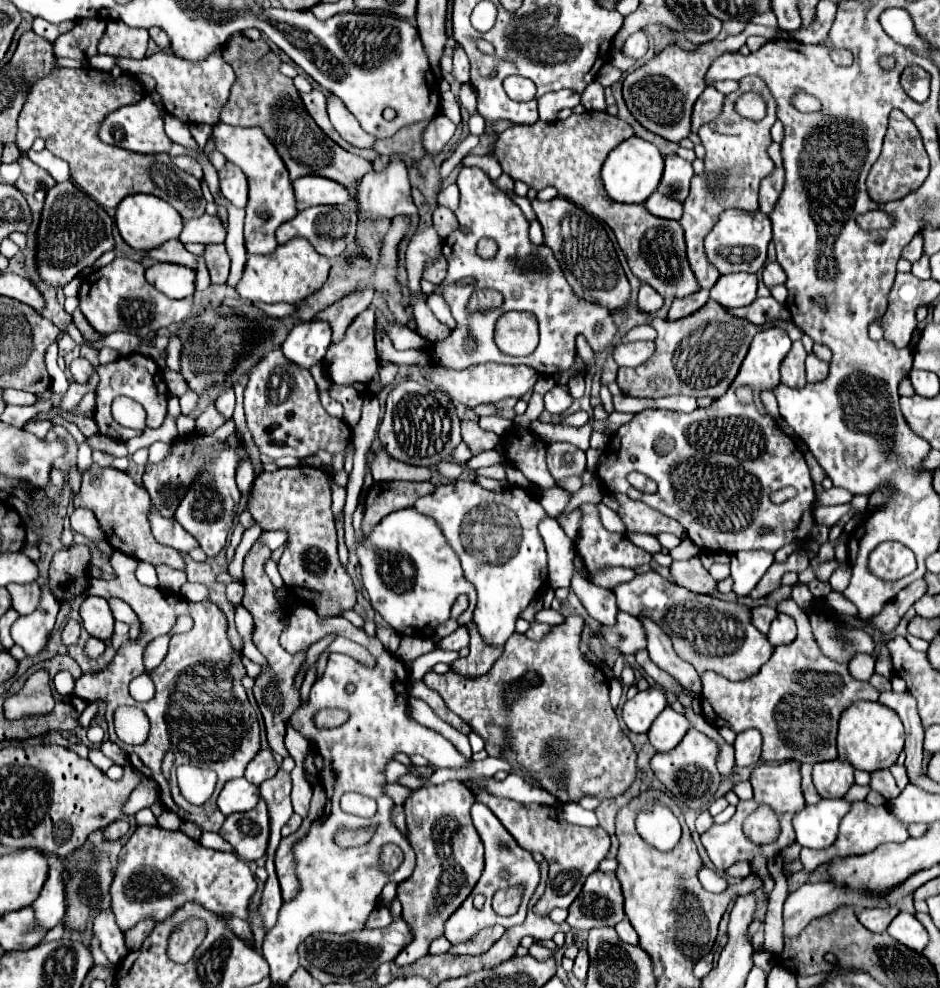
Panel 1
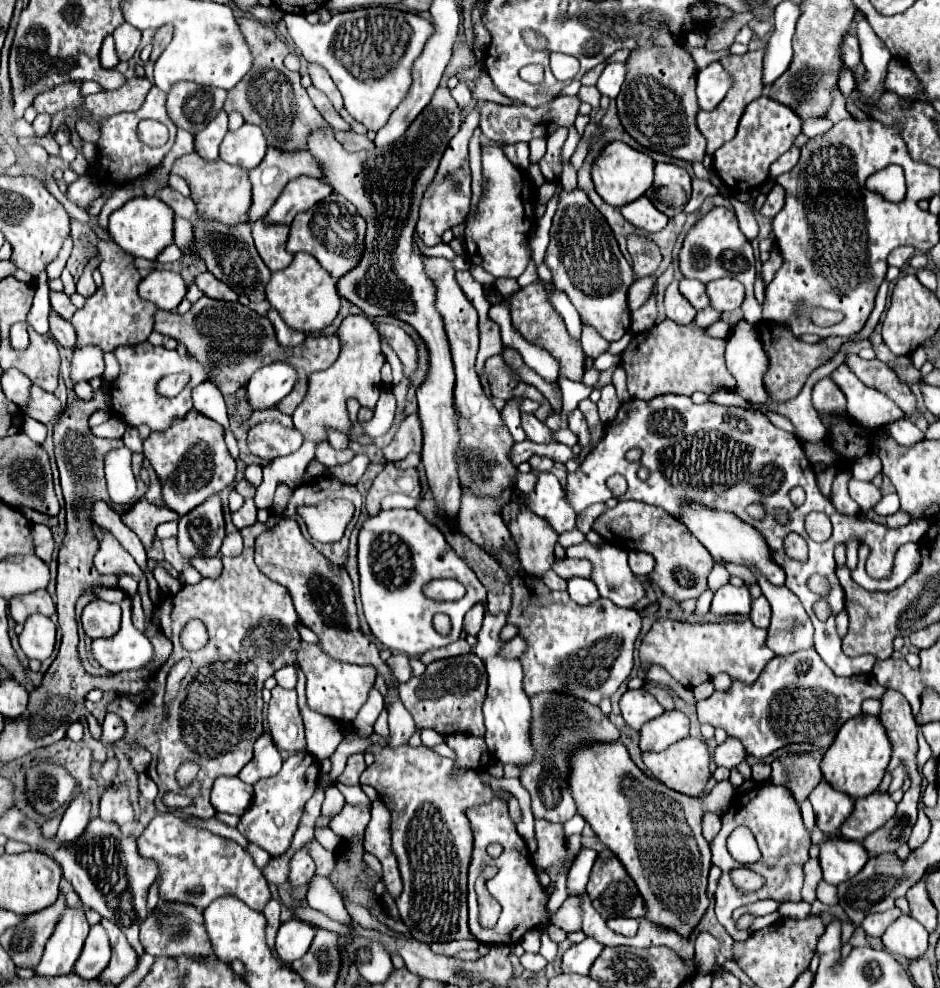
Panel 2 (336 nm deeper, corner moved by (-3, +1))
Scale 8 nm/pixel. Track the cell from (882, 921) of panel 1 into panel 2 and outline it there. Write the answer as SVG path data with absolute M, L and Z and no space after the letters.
M892 908L888 912L878 912L878 914L868 914L862 920L862 928L868 936L882 936L884 930L900 916L902 912L898 908Z

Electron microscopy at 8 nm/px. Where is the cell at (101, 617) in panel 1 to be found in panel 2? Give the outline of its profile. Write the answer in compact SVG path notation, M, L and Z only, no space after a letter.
M92 600L84 606L82 626L90 638L110 638L120 628L120 606L104 600Z

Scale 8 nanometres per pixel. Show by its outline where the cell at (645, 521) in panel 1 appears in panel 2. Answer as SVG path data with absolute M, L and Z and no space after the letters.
M618 502L616 508L606 510L594 524L594 530L608 542L622 546L626 550L650 552L656 560L656 568L648 578L656 582L670 598L688 600L698 598L706 590L706 576L710 574L714 562L708 556L708 550L676 520L666 514L662 508L648 506L644 502Z

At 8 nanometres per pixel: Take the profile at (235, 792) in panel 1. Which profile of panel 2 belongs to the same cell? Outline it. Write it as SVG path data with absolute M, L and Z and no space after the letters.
M220 776L212 788L212 806L218 812L242 816L252 802L252 786L240 782L238 778Z

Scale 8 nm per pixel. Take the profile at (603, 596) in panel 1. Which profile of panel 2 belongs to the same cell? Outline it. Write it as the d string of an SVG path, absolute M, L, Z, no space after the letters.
M570 578L568 580L568 594L578 604L592 604L600 594L596 592L596 584L586 578Z

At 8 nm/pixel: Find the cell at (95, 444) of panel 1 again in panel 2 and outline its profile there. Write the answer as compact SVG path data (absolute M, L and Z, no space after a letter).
M190 410L166 432L152 432L144 440L144 458L152 464L162 484L162 502L166 508L184 516L210 494L218 494L236 480L236 460L224 442L224 428L214 420Z

